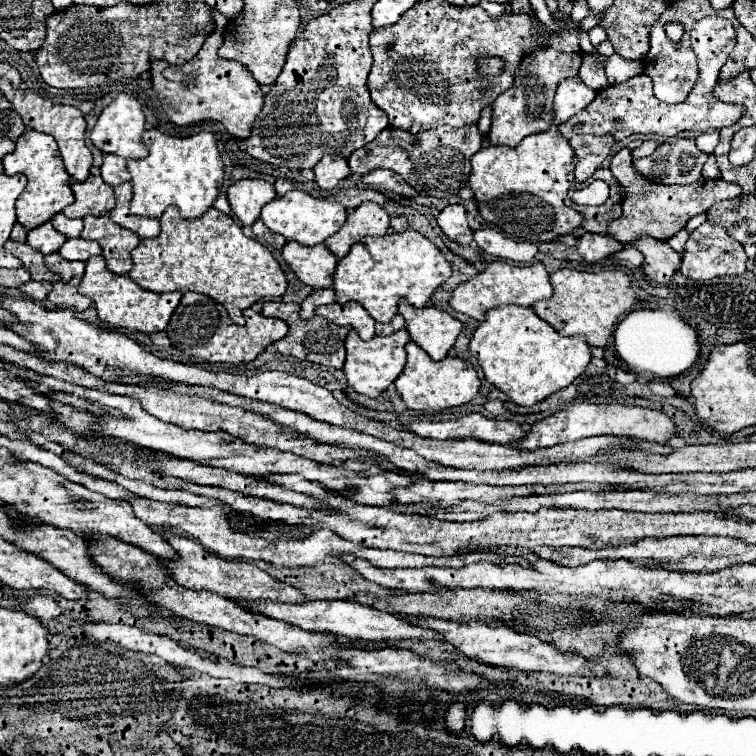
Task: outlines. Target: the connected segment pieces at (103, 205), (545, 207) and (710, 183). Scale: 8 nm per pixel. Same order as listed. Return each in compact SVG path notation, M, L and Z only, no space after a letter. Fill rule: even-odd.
M89 176L85 182L73 182L71 188L75 194L75 202L63 210L67 218L83 218L89 214L99 216L113 210L113 186L105 184L101 176Z
M579 76L565 78L555 94L553 124L545 132L527 136L517 148L487 146L473 154L469 186L475 194L479 214L487 222L503 228L517 240L531 242L551 242L581 226L581 214L563 204L563 198L575 184L575 152L569 146L569 140L559 134L559 126L587 108L595 96L597 92L585 86ZM535 198L547 204L535 204Z
M621 148L613 158L609 170L613 172L615 180L627 190L627 198L623 200L623 214L609 224L609 236L619 240L621 244L629 246L641 238L655 238L655 240L669 240L675 236L685 224L697 216L707 212L713 204L741 196L741 186L733 182L725 182L723 178L707 180L701 178L697 184L691 186L659 186L643 176L637 176L633 170L633 156L629 148Z

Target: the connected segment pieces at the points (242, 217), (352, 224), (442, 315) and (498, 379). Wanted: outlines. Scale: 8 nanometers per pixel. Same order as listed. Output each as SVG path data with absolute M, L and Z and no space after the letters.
M239 180L227 190L233 216L243 226L253 226L259 220L261 208L275 196L275 188L267 180Z
M363 202L353 214L347 216L347 222L341 226L341 230L325 240L325 246L337 258L343 258L363 236L385 236L387 228L389 214L385 208L375 202Z
M401 300L399 314L407 322L407 332L411 340L417 342L433 360L441 360L447 356L451 346L455 344L463 324L449 316L447 312L429 308L413 308L407 300Z
M501 306L487 312L487 318L473 332L469 352L477 358L487 382L505 392L519 406L533 406L569 386L591 362L591 348L585 336L561 336L533 308Z

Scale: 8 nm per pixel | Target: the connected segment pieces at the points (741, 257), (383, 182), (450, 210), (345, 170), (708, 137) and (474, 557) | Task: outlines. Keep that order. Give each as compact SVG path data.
M701 224L697 230L691 232L689 240L687 240L687 254L681 260L681 274L689 280L711 280L715 276L739 276L747 270L747 254L743 250L743 246L733 240L727 230L721 224Z
M377 168L377 170L371 170L371 172L363 174L361 180L363 180L363 184L379 186L379 188L383 188L383 190L401 194L401 196L405 196L405 198L413 198L413 196L417 196L417 190L413 190L401 176L393 174L391 170Z
M461 204L443 208L441 214L437 216L437 224L447 234L449 240L453 240L457 244L471 244L473 242L473 232L467 224L467 212Z
M337 154L323 156L321 162L313 168L313 172L315 172L315 182L319 184L321 190L333 190L339 180L351 174L347 160Z
M703 132L699 138L697 138L697 148L705 154L713 154L715 146L719 142L719 132Z
M467 552L465 560L467 560L467 564L473 564L473 562L493 562L493 564L497 564L497 562L501 562L501 556L491 554L491 552Z

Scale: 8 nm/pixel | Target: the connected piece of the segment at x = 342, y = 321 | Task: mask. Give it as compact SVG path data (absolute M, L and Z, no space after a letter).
M347 302L347 304L329 304L315 310L321 318L329 318L331 322L339 326L353 326L361 340L371 340L375 336L375 320L369 316L369 312L359 302Z

